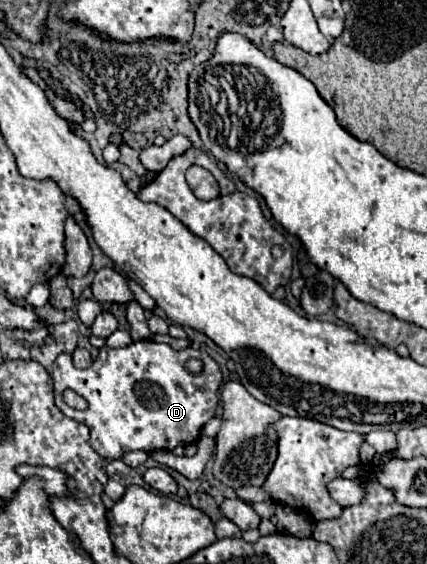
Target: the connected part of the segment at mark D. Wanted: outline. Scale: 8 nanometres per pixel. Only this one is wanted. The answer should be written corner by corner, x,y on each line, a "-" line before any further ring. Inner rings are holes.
148,338
148,340
132,342
130,346
124,346
124,348
108,348
108,346
102,346
102,348
98,350
98,358
96,358
96,360
92,362
92,366
86,368
86,370
76,368
76,366
72,364
72,358
70,358
68,354
60,354
60,356
56,358
56,362
54,362
52,378
54,378
56,406
58,406
68,418
86,424
86,426
90,428
90,444
92,444
92,448
94,448
102,458
110,458
110,460
114,460
114,458
122,458
126,452
132,452
132,450
142,450
142,452
148,452
148,454
152,454
152,452
156,452
156,450
168,450
168,452
170,452
170,450
174,450
174,448
180,446
180,444
186,446
186,444
196,442
198,436
200,436
200,428
202,428
210,418
216,416
216,408
218,408
218,388
222,386
222,370
220,370
220,366
216,364
216,360
210,358
206,352
200,352
200,350
194,350
194,348
188,348
188,350
174,350
174,348
170,348
168,344
158,344
158,342
150,340
150,338
-
192,356
194,356
194,358
200,358
200,360
204,362
204,370
202,370
198,376
192,376
192,374
184,368
184,362
186,362
188,358
192,358
-
66,388
70,388
70,390
74,390
76,394
80,394
80,396
88,402
88,410
80,412
80,410
70,408
70,406
64,402
64,398
62,398
62,394
64,394

